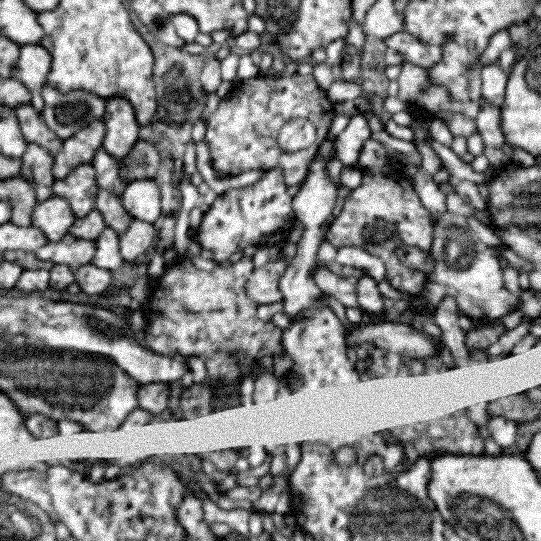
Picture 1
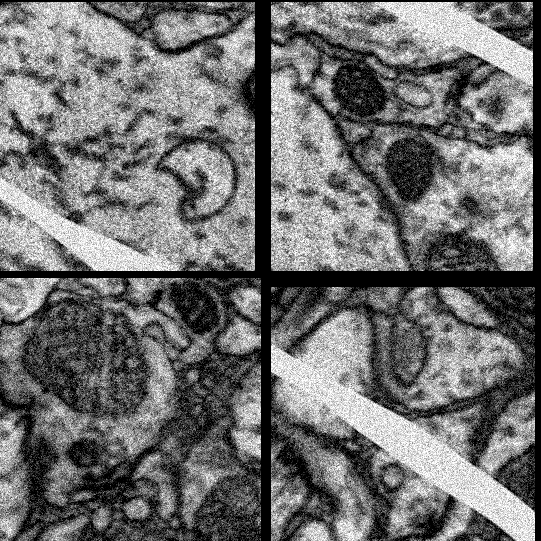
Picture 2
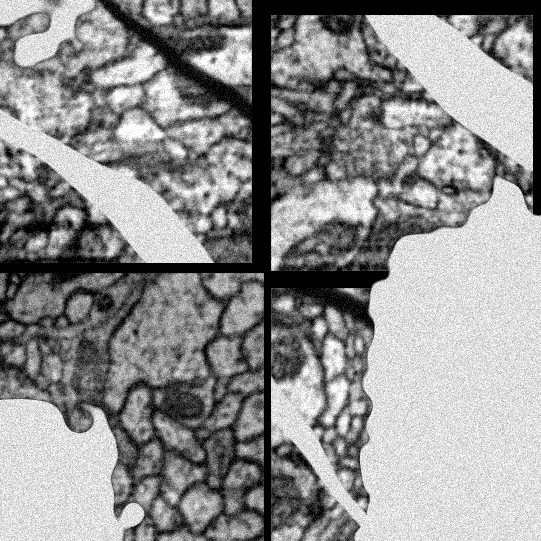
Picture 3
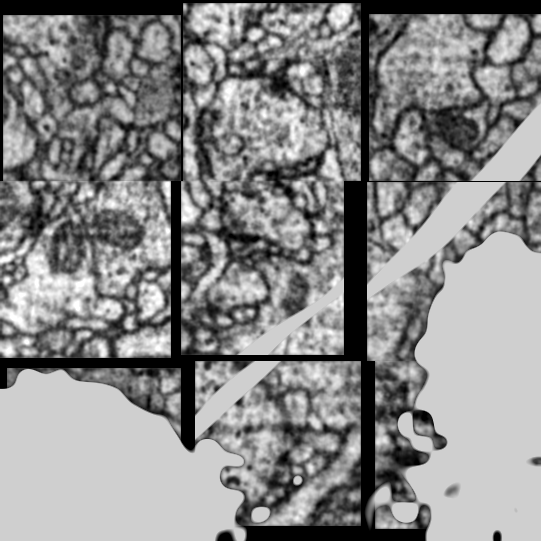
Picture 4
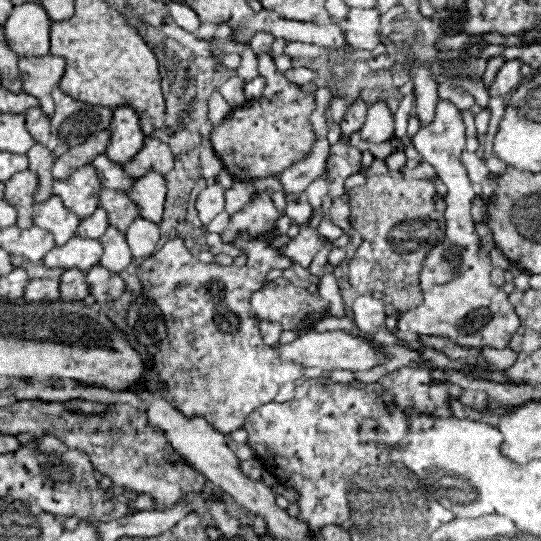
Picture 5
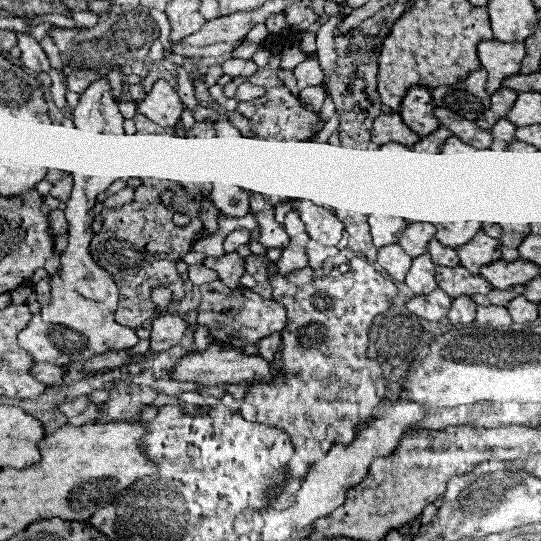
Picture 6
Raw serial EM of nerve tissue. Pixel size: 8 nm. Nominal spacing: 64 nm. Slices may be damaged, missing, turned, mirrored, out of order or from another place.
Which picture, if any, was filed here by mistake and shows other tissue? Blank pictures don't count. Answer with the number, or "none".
2

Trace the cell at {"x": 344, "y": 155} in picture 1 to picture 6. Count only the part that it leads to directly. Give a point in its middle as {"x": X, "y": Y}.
{"x": 162, "y": 107}

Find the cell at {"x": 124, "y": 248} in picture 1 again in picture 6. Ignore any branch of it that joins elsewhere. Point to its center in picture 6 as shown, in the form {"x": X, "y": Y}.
{"x": 394, "y": 259}

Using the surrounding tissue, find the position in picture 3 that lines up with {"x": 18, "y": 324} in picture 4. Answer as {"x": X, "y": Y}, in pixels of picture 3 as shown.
{"x": 289, "y": 88}

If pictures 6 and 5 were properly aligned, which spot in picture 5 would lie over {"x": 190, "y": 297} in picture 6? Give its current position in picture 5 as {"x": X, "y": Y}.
{"x": 347, "y": 278}

